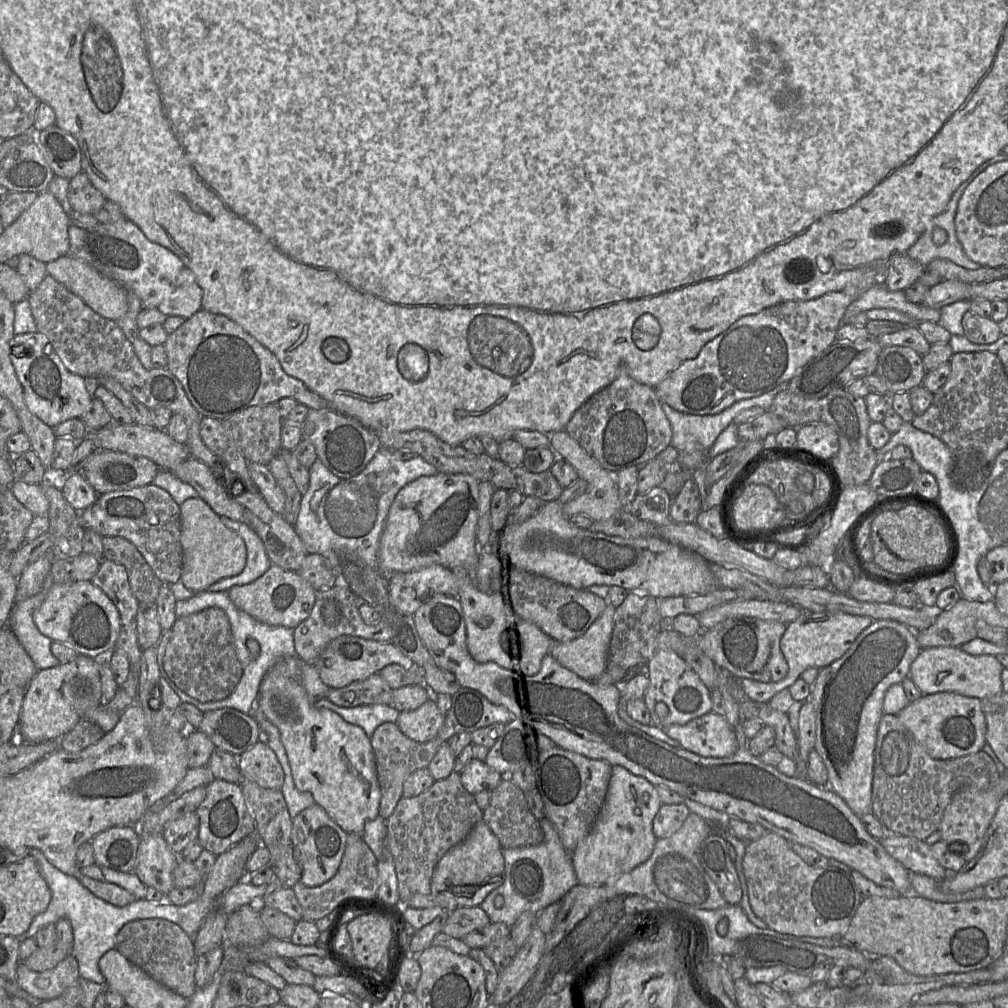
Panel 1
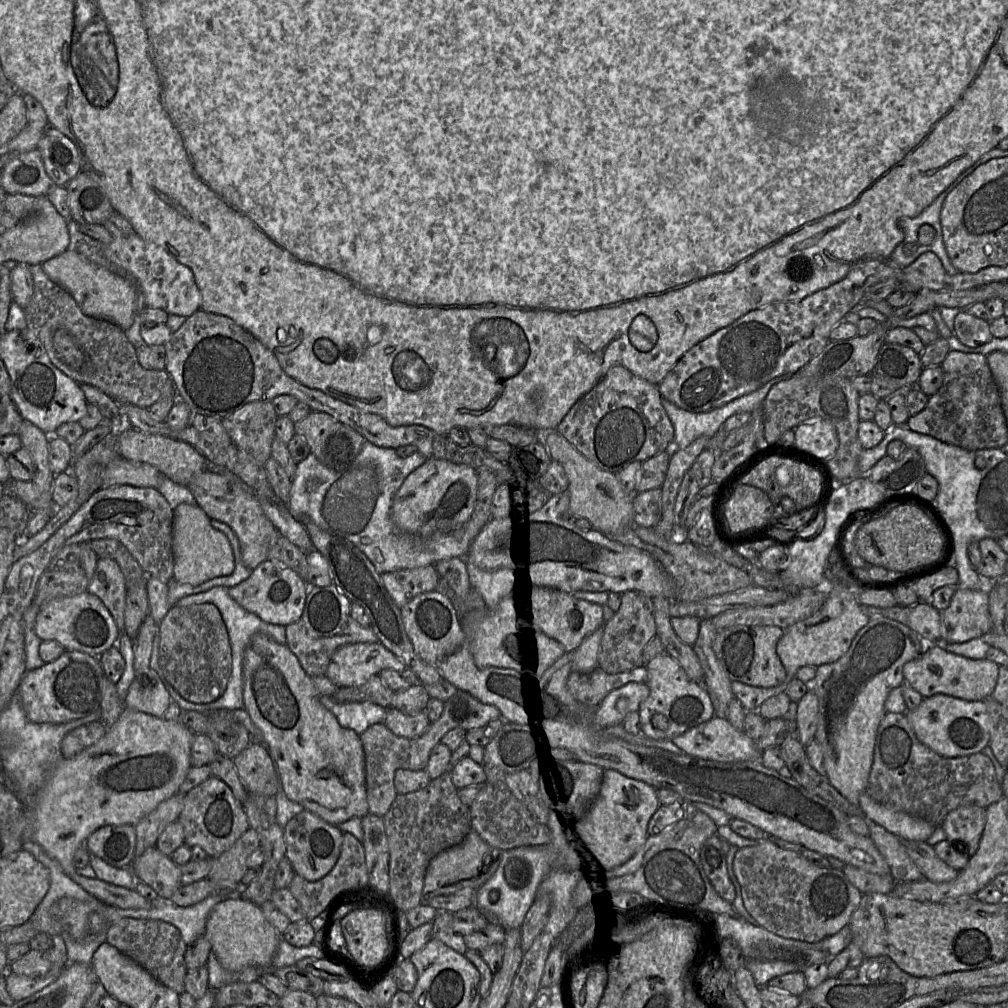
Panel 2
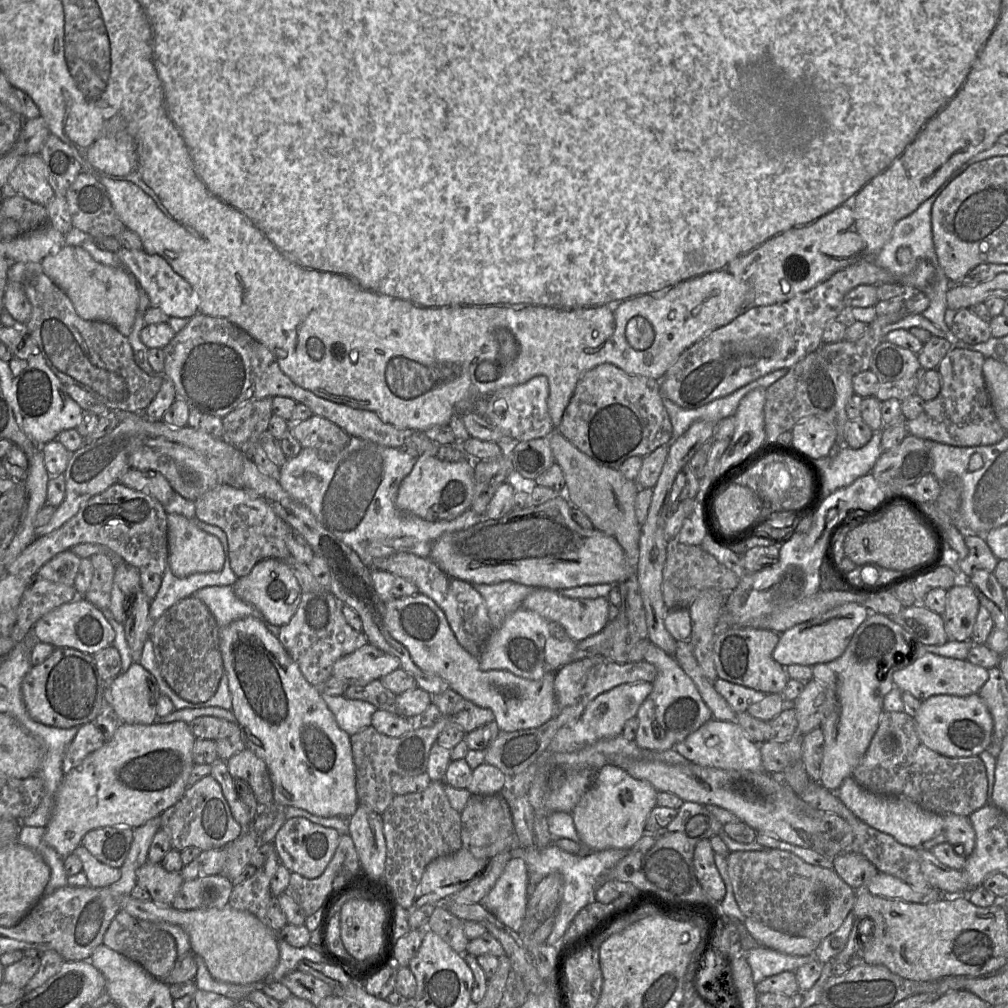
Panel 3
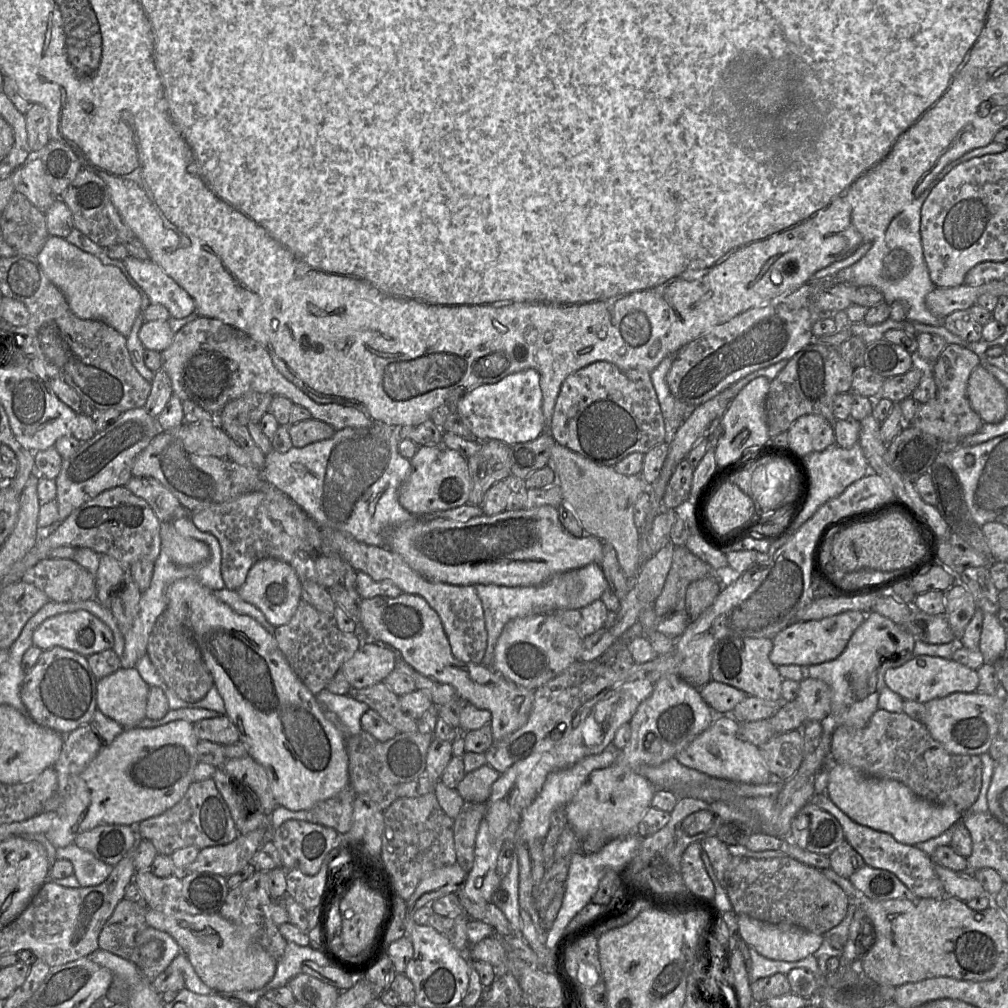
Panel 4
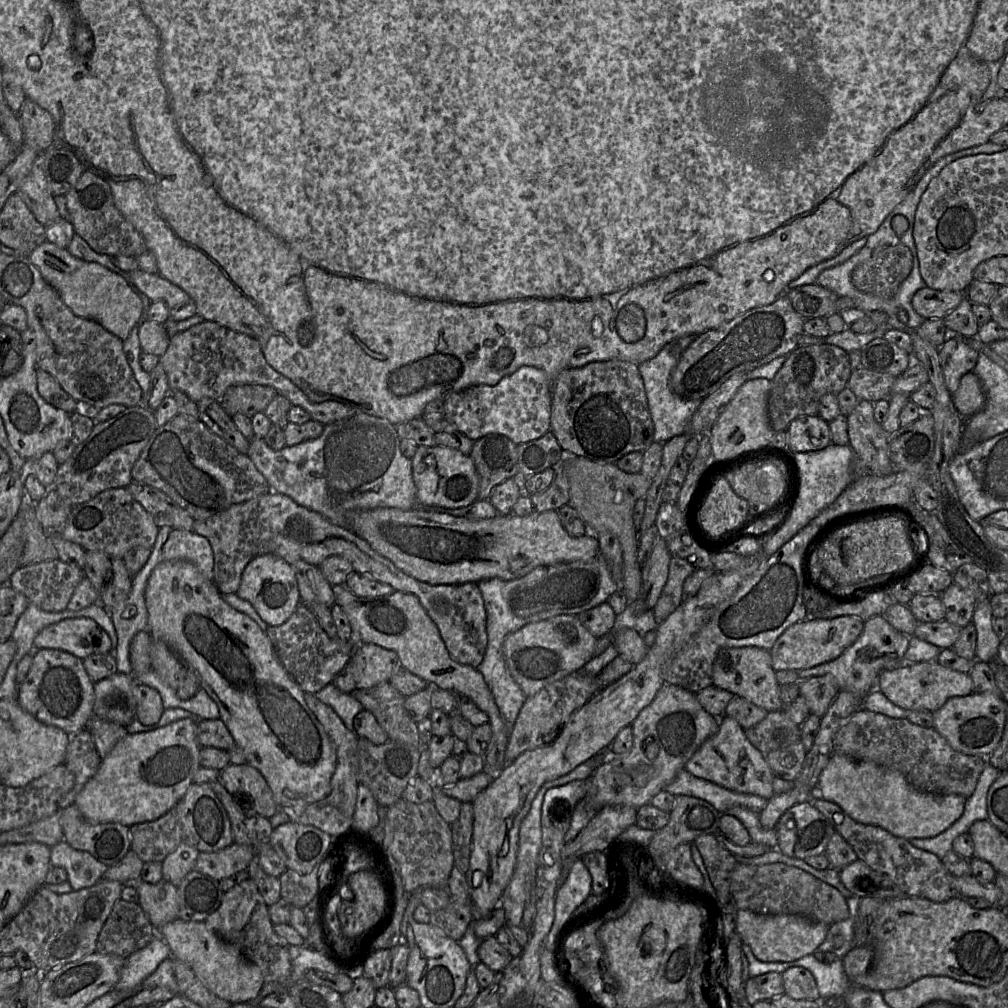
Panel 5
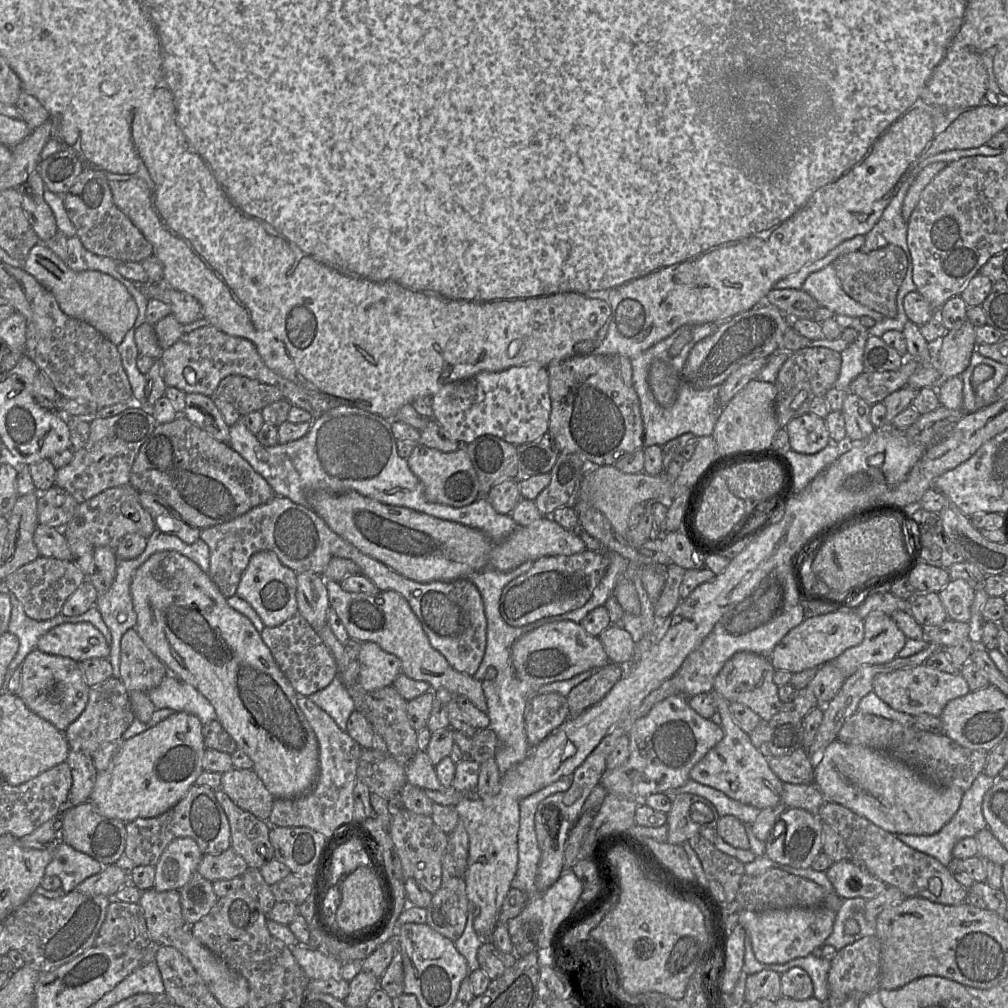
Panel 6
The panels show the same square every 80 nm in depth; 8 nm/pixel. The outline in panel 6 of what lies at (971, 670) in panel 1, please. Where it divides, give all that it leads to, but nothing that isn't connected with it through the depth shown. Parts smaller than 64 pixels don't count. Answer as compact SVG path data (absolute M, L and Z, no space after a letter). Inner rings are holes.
M922 664L877 675L873 680L873 692L896 711L911 716L928 714L940 717L951 700L965 696L970 688L960 673L950 674Z

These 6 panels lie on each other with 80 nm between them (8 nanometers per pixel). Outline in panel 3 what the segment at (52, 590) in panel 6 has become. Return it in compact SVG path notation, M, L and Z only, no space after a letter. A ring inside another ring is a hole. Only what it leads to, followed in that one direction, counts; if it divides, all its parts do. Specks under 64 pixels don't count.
M71 550L56 554L38 571L36 578L46 579L55 583L74 585L80 560Z

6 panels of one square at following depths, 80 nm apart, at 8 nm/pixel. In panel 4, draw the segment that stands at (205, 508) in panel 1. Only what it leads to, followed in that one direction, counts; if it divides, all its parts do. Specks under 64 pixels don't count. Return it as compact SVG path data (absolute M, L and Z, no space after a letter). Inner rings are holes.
M172 521L161 523L161 550L177 565L192 566L206 561L210 555L207 544L180 535Z

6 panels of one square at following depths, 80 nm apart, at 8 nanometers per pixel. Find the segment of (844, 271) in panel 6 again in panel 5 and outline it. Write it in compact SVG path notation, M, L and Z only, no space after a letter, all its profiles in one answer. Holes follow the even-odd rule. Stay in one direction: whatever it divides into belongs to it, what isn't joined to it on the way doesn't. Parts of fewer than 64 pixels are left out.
M904 245L884 246L877 249L872 256L856 266L851 274L853 285L863 293L871 293L882 298L893 297L901 283L912 269L912 254Z

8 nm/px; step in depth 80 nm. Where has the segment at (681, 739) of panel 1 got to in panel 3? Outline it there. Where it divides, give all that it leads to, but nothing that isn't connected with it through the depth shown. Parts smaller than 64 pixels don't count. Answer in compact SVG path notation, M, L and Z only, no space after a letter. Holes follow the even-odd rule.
M712 718L674 747L677 753L701 766L764 772L760 745L752 741L737 722Z

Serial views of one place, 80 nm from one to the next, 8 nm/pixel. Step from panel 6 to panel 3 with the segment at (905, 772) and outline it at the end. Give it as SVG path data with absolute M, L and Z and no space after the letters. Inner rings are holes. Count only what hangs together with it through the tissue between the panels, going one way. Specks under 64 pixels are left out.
M853 776L843 780L836 795L857 818L869 826L891 835L902 845L918 848L924 842L943 833L944 815L926 811L904 797L881 796L871 793L863 789Z

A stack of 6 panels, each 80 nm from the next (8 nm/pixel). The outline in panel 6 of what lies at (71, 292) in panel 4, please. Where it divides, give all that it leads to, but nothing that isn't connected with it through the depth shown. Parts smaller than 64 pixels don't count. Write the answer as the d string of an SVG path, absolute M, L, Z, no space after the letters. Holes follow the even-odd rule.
M41 242L30 250L22 267L54 295L66 315L87 322L114 345L119 345L134 325L138 314L136 301L112 276L99 271L73 271Z

